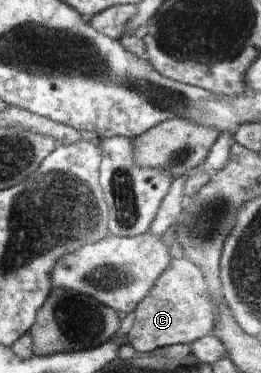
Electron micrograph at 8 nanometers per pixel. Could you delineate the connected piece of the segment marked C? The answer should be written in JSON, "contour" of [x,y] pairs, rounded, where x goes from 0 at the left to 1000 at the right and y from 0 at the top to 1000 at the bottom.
{"contour":[[[663,692],[590,767],[513,831],[513,866],[483,917],[529,944],[582,944],[617,928],[724,922],[812,898],[831,815],[816,807],[770,718],[716,692]]]}

